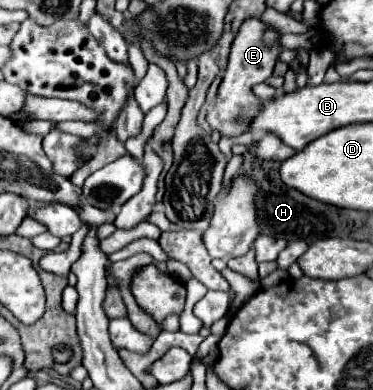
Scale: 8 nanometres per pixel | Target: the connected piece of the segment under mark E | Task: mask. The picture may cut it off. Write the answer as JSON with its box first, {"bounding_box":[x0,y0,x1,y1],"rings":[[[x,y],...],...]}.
{"bounding_box":[207,19,281,137],"rings":[[[247,19],[241,25],[241,31],[237,33],[237,39],[233,41],[231,47],[231,55],[229,55],[229,65],[223,73],[221,85],[219,85],[219,93],[217,99],[213,103],[213,107],[207,113],[207,123],[219,131],[225,137],[237,137],[249,131],[249,123],[255,119],[255,115],[261,111],[263,99],[259,99],[253,93],[253,85],[267,81],[273,73],[275,61],[279,57],[281,47],[277,45],[279,33],[275,33],[273,29],[265,27],[259,19]]]}

